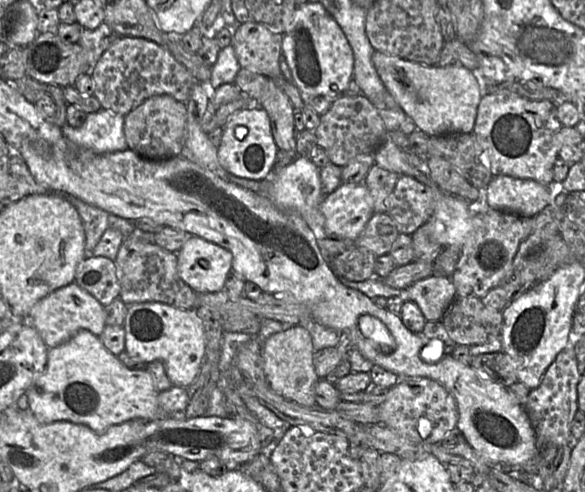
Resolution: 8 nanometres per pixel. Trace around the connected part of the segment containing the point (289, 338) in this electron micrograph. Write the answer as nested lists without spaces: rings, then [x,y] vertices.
[[[303,325],[272,334],[262,346],[264,371],[270,387],[285,398],[305,407],[314,407],[315,385],[320,380],[314,367],[311,335]]]

